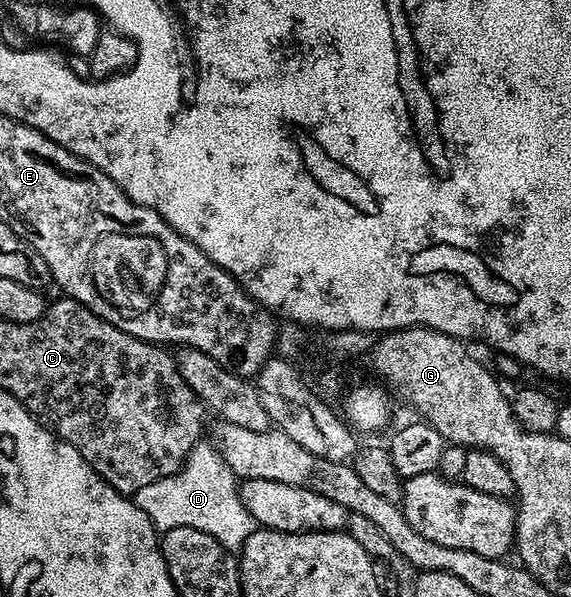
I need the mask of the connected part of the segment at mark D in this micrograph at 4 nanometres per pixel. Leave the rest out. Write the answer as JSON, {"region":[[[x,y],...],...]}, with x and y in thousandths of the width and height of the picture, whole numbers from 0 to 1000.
{"region":[[[349,737],[338,755],[331,755],[322,779],[292,799],[292,879],[345,883],[345,889],[373,896],[387,916],[406,923],[424,920],[429,903],[436,903],[450,881],[436,856],[429,856],[429,843],[422,843],[420,811],[420,801],[412,797],[382,750],[368,737]]]}

